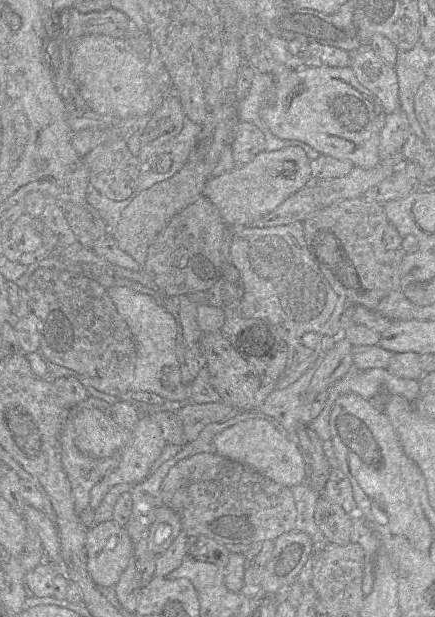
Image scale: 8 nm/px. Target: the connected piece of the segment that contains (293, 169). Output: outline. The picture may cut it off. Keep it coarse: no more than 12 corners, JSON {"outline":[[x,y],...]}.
{"outline":[[300,147],[211,177],[203,196],[250,227],[311,184]]}

